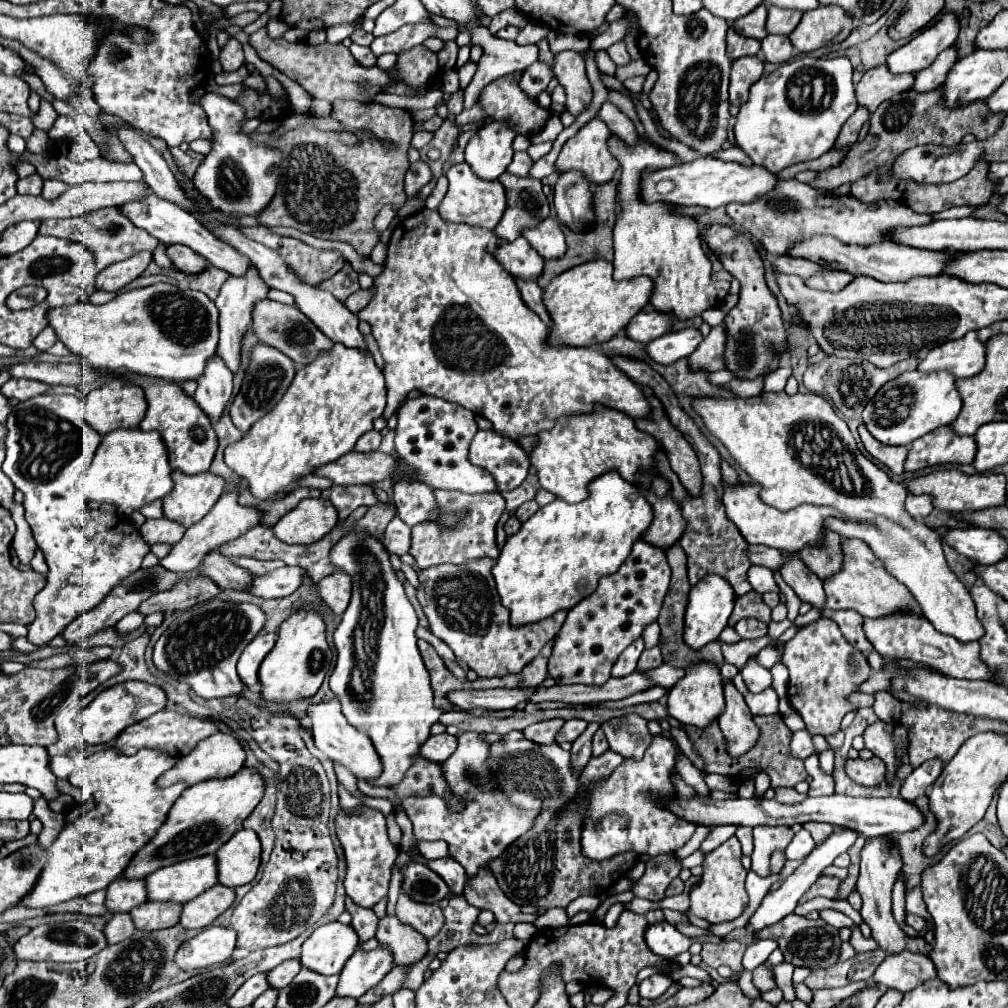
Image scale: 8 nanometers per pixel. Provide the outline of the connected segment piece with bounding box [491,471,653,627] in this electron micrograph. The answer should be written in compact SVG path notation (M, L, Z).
M617 471L605 473L591 481L589 497L577 505L555 499L553 503L541 507L533 517L529 517L521 525L521 529L515 535L507 537L501 555L491 571L497 583L501 605L509 611L509 621L513 623L513 627L537 623L561 609L569 611L581 599L589 597L597 589L601 577L613 575L621 567L621 563L631 553L633 543L649 527L651 521L653 509L649 501L643 495L639 495L639 489L635 485L621 479Z

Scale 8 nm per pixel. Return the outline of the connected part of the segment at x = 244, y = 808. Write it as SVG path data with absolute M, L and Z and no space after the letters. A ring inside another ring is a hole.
M243 767L241 771L225 779L209 779L187 787L171 807L169 817L161 825L157 835L133 857L133 861L129 863L123 875L127 879L147 877L149 873L173 865L177 861L217 853L217 849L243 827L241 823L259 805L263 793L265 793L265 783L261 773L249 767Z

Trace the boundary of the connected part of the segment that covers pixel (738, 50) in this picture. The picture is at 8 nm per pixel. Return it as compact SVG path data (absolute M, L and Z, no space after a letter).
M729 25L727 31L727 55L731 61L745 57L745 55L757 55L761 51L761 41L751 39L751 37L743 37L739 35L733 25Z

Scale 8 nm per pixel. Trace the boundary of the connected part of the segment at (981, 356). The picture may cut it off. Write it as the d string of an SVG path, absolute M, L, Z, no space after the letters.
M969 331L961 339L947 341L929 351L919 363L919 371L951 371L955 377L973 377L985 365L985 343L977 339L977 331Z

